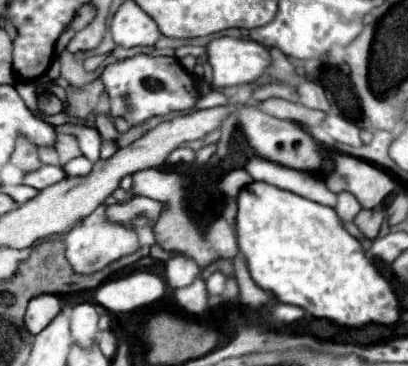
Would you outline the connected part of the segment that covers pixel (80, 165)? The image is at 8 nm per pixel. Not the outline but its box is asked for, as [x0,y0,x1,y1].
[64,155,92,177]

